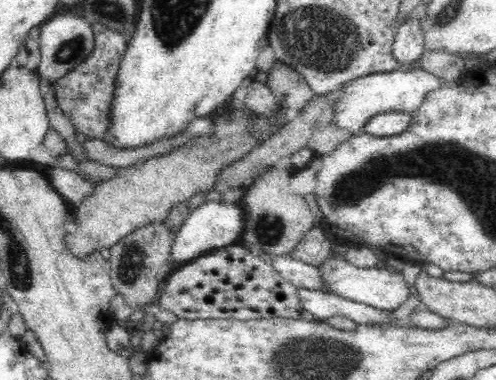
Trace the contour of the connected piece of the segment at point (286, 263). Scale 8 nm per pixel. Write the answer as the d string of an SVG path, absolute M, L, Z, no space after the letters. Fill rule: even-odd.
M272 255L271 260L275 270L284 280L292 283L296 289L329 292L323 285L321 275L316 267L292 259L289 255Z

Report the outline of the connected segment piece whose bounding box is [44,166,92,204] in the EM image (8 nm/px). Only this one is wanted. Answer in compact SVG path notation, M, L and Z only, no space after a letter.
M53 166L46 168L44 174L57 193L62 194L62 198L67 204L82 202L92 191L92 184L74 171L60 170Z

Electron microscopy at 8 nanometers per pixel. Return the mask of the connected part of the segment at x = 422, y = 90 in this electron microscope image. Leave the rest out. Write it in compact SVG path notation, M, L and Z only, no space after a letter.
M423 69L394 70L375 72L350 80L350 84L344 84L344 96L336 100L336 116L332 121L336 122L338 128L348 130L352 134L362 131L372 116L382 112L415 112L426 94L436 87L442 86L442 81L434 74Z

